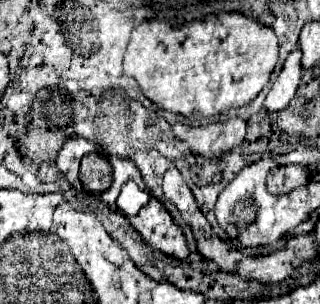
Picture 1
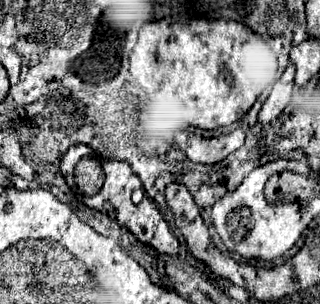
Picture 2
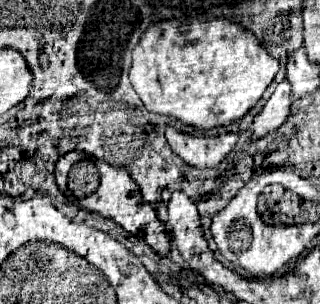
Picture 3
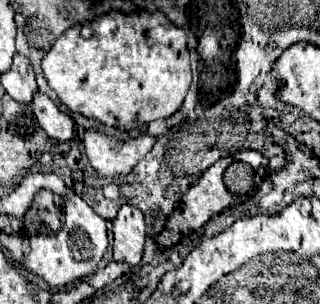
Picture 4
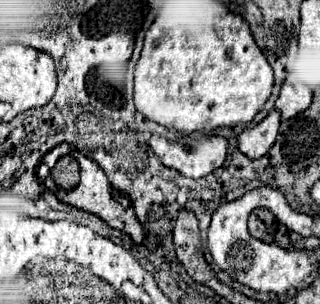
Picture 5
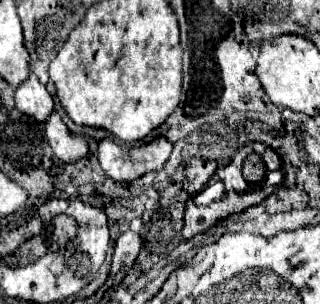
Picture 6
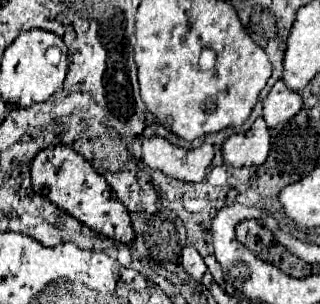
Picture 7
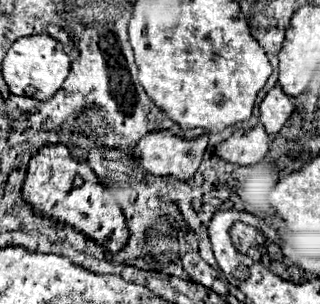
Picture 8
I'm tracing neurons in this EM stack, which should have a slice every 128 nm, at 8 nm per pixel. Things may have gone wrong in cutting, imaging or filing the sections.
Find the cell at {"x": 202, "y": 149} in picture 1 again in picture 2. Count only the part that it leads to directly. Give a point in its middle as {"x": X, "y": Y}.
{"x": 212, "y": 150}

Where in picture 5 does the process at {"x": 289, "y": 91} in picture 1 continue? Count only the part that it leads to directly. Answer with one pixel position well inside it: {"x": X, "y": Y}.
{"x": 255, "y": 142}

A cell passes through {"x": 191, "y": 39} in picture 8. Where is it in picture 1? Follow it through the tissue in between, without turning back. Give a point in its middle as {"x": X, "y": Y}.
{"x": 211, "y": 66}

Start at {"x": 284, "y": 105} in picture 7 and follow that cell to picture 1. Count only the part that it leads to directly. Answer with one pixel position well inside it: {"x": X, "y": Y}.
{"x": 315, "y": 38}

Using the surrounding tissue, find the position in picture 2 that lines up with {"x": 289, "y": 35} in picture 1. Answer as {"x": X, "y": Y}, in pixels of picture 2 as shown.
{"x": 287, "y": 38}

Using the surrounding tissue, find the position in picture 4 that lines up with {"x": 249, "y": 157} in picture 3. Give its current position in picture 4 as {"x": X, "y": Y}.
{"x": 67, "y": 152}

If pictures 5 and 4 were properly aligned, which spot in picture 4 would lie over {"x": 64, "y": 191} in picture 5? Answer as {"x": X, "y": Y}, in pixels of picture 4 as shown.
{"x": 246, "y": 190}

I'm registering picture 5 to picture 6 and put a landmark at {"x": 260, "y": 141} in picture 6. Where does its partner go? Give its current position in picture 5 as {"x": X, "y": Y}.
{"x": 59, "y": 140}

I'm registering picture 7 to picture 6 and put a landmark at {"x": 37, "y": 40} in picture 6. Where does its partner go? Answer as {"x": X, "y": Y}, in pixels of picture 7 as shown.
{"x": 282, "y": 40}

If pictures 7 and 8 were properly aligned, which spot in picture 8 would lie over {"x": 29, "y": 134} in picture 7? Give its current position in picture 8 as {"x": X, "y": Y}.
{"x": 33, "y": 126}

